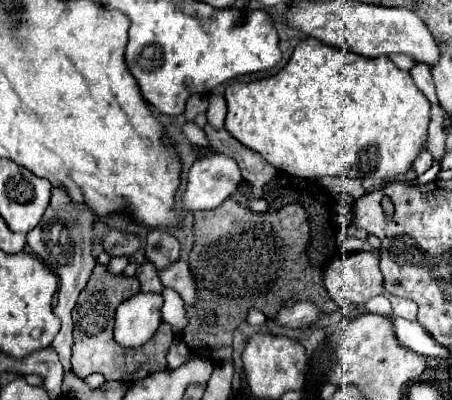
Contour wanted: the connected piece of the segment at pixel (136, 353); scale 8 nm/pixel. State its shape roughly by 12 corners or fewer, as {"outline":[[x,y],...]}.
{"outline":[[96,265],[74,317],[72,373],[138,381],[166,369],[162,323],[142,349],[114,337],[136,277]]}

